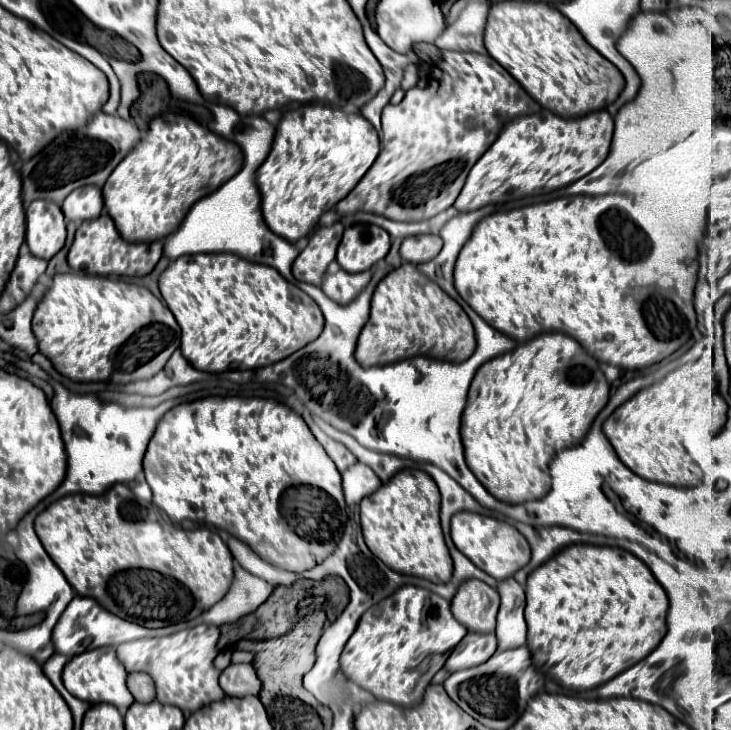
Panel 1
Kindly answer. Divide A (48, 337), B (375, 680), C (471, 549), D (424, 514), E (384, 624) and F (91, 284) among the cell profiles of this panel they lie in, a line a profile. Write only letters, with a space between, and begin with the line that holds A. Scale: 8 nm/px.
A F
B E
C
D

